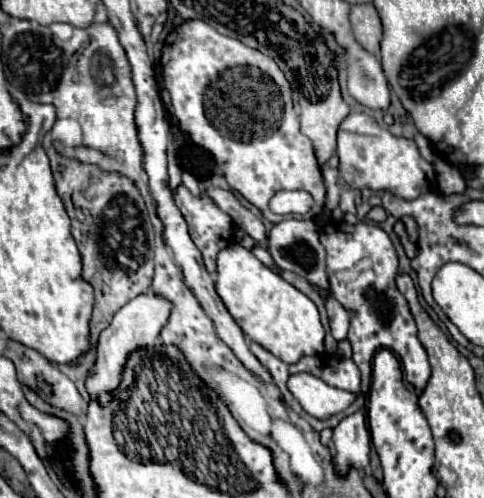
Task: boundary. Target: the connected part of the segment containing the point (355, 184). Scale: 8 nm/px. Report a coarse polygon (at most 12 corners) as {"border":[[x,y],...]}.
{"border":[[372,116],[338,128],[340,176],[352,188],[414,200],[434,168],[414,142]]}

